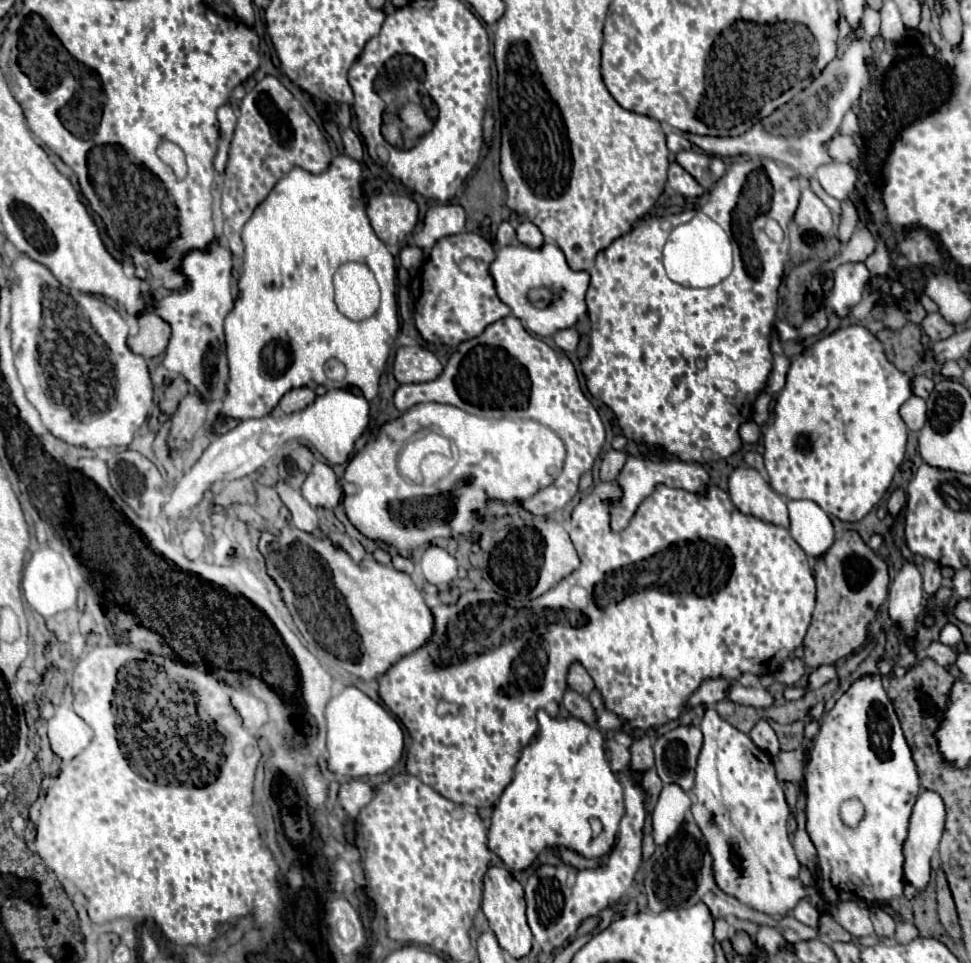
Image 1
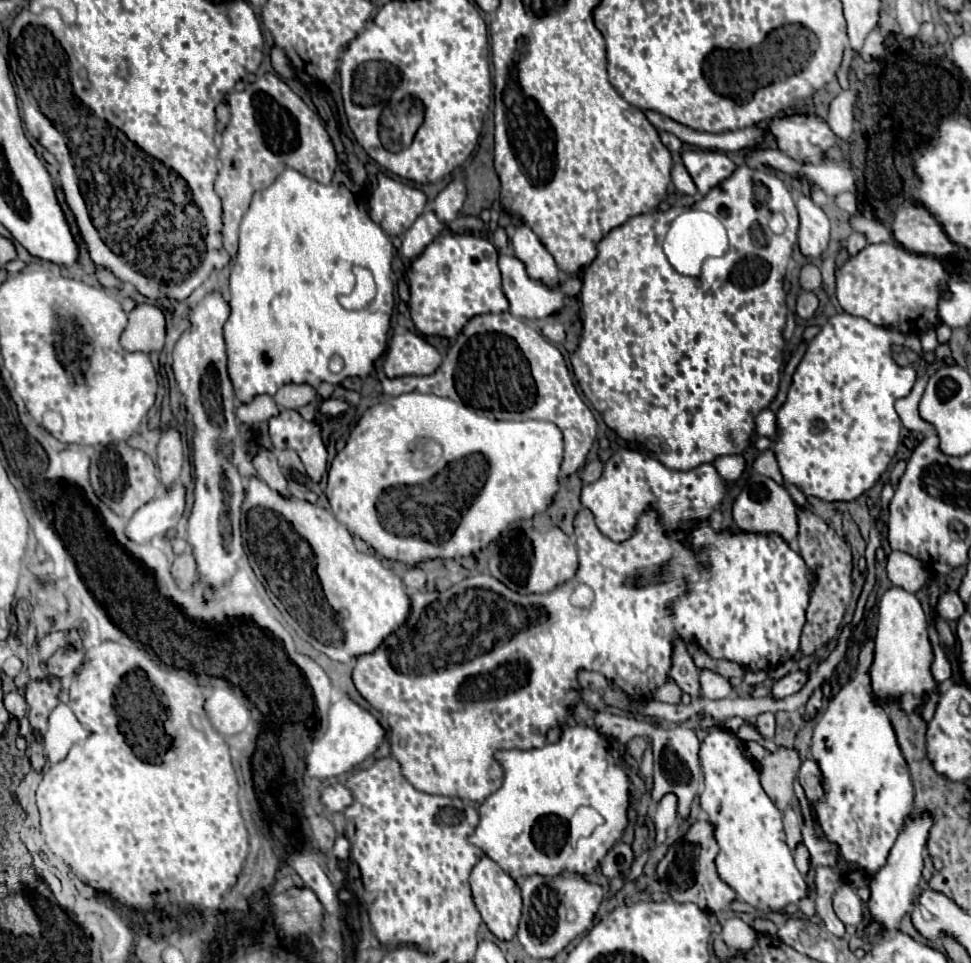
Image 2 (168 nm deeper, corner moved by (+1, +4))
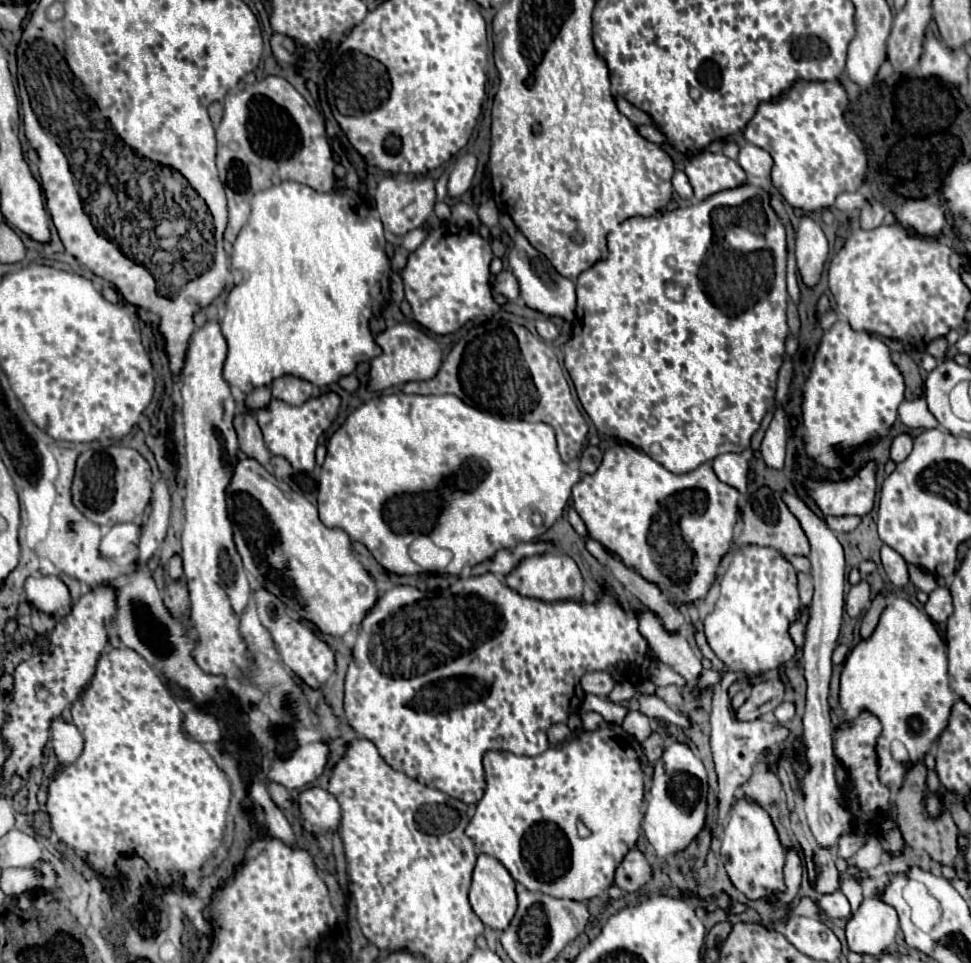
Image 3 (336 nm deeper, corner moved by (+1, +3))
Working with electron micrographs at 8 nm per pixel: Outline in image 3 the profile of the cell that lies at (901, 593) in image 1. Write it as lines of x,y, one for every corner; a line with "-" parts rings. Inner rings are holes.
895,598
879,618
871,638
861,640
847,656
841,672
841,720
869,710
881,720
879,778
897,794
903,782
901,764
891,756
891,742
901,740
913,762
925,758
937,736
947,726
955,694
947,674
947,654
931,618
905,598

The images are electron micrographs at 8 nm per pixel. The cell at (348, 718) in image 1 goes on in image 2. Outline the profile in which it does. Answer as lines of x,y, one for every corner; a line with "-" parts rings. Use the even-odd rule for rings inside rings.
341,695
341,699
337,699
329,709
329,727
325,735
313,743
313,749
305,759
305,775
311,779
327,779
341,775
361,763
365,757
369,757
381,745
383,737
385,729
379,725
379,721
369,711
353,703
347,695

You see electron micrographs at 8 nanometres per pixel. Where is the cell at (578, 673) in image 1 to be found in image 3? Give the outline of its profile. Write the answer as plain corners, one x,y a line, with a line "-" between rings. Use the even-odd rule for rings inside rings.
587,672
581,678
581,686
587,694
595,694
605,700
609,692
615,688
615,678
609,672

